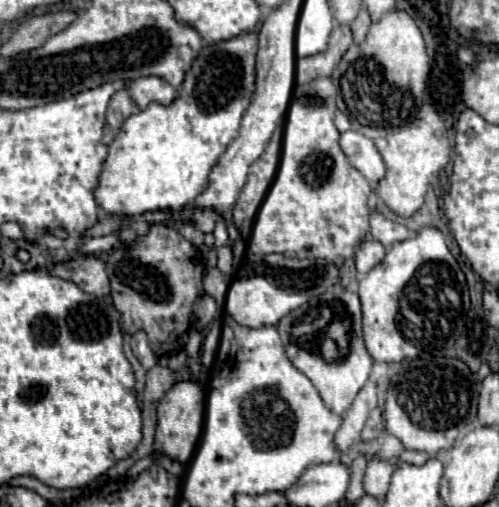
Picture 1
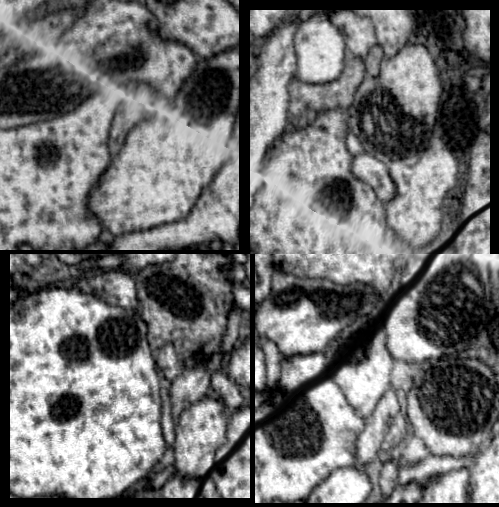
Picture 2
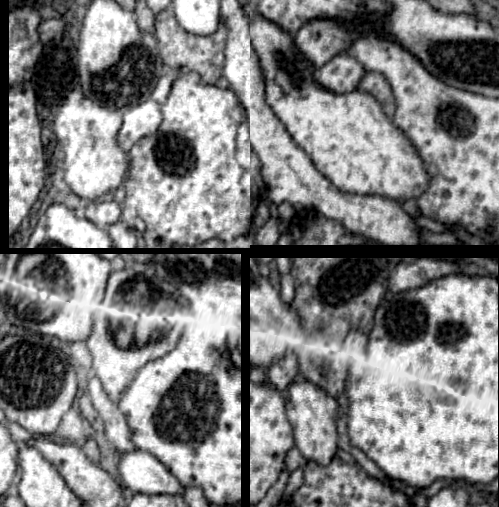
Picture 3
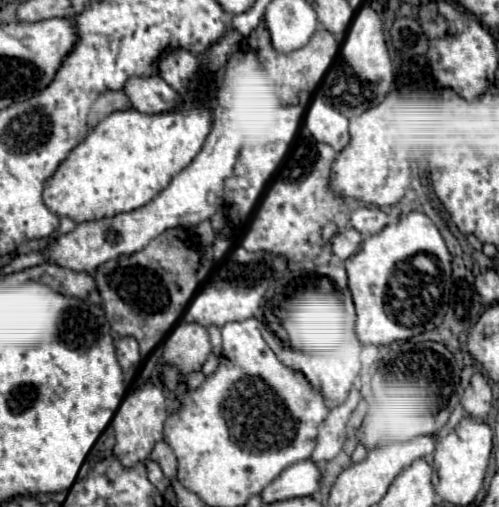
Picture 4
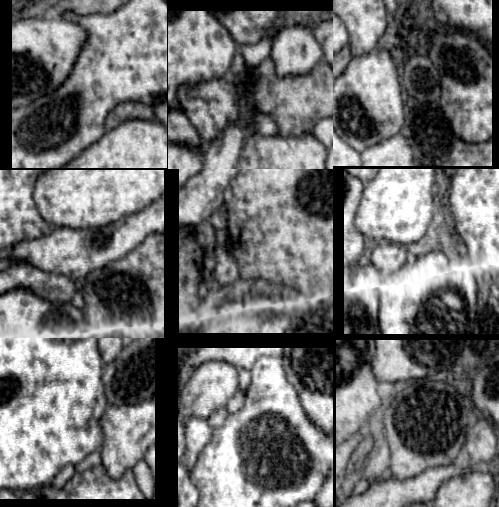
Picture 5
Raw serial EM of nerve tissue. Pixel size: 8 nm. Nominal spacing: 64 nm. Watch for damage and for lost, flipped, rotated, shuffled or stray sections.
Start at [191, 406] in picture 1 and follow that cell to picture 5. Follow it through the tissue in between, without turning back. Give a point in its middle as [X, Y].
[128, 432]

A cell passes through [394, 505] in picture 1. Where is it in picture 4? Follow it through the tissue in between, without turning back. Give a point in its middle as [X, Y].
[409, 500]

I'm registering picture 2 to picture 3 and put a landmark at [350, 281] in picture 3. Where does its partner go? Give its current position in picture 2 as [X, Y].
[171, 300]

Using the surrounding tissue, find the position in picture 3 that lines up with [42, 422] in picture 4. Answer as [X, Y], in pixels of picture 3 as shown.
[428, 417]

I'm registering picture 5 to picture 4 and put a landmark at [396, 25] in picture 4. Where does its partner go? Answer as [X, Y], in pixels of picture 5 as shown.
[417, 63]

